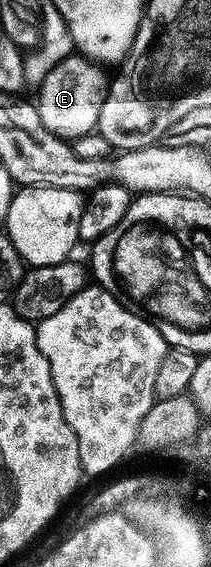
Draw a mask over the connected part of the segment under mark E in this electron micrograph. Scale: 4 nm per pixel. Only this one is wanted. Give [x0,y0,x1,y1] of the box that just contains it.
[38,54,110,142]

